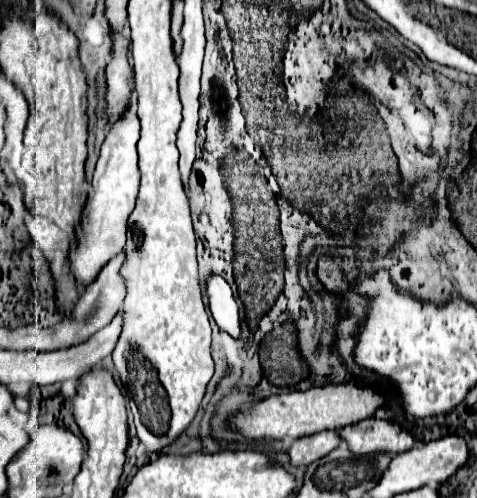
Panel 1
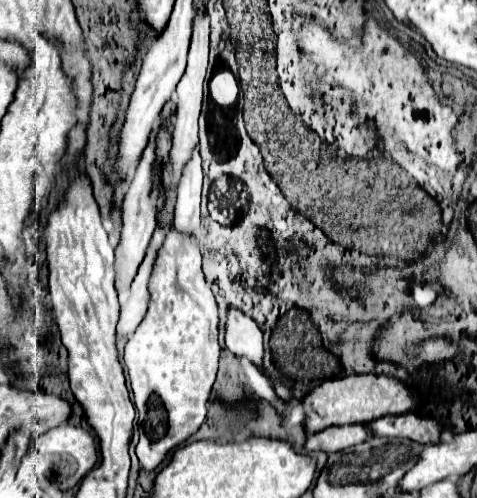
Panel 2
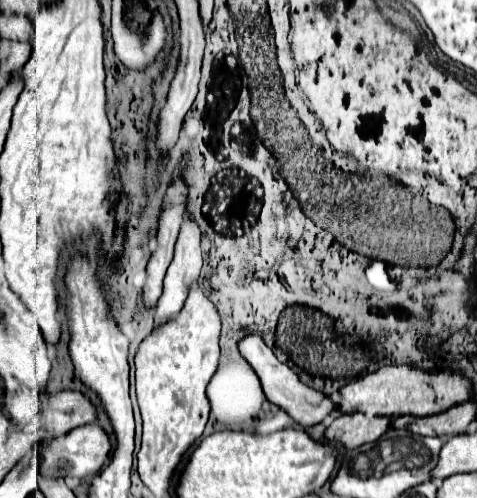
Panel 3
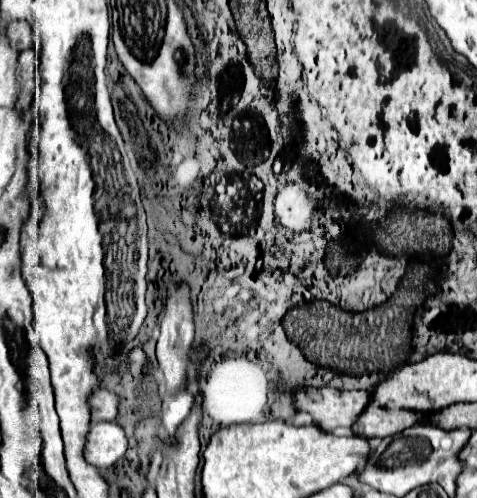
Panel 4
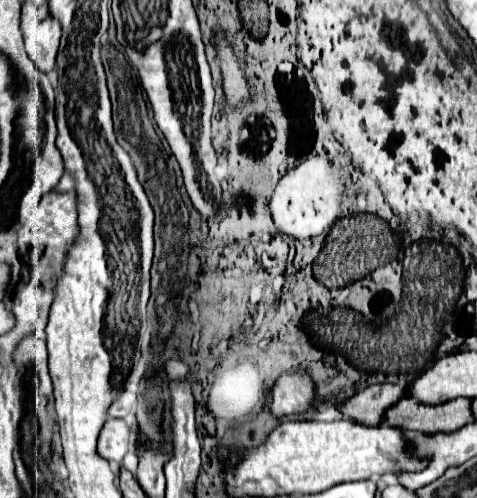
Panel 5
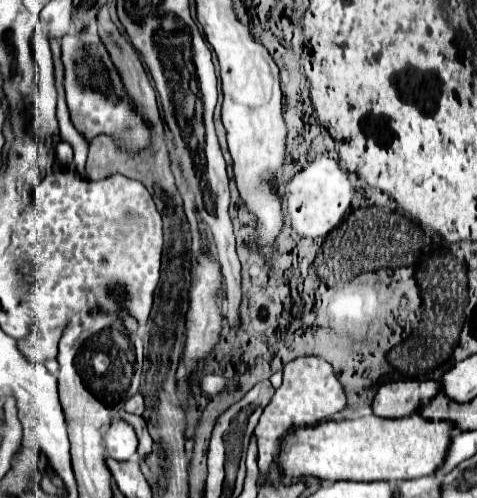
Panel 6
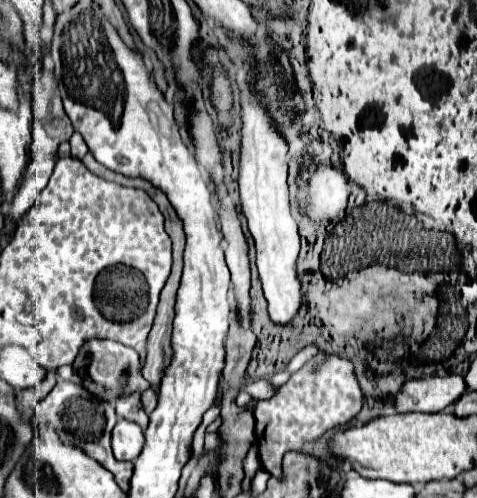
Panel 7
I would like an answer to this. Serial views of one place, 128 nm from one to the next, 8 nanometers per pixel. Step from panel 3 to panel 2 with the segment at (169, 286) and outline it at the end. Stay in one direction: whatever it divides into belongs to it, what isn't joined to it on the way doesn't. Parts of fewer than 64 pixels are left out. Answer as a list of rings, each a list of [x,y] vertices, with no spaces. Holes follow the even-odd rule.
[[[196,146],[192,150],[188,164],[184,164],[178,188],[178,200],[174,208],[174,226],[182,234],[200,236],[200,190],[202,190],[202,168]]]

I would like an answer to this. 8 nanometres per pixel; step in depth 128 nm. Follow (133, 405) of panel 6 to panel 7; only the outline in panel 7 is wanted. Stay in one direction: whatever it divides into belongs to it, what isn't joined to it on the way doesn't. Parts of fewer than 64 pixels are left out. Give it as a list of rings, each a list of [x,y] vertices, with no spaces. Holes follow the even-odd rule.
[[[144,390],[142,396],[140,396],[140,402],[142,402],[144,412],[150,414],[150,412],[156,408],[156,404],[158,404],[158,396],[156,396],[154,390]]]

